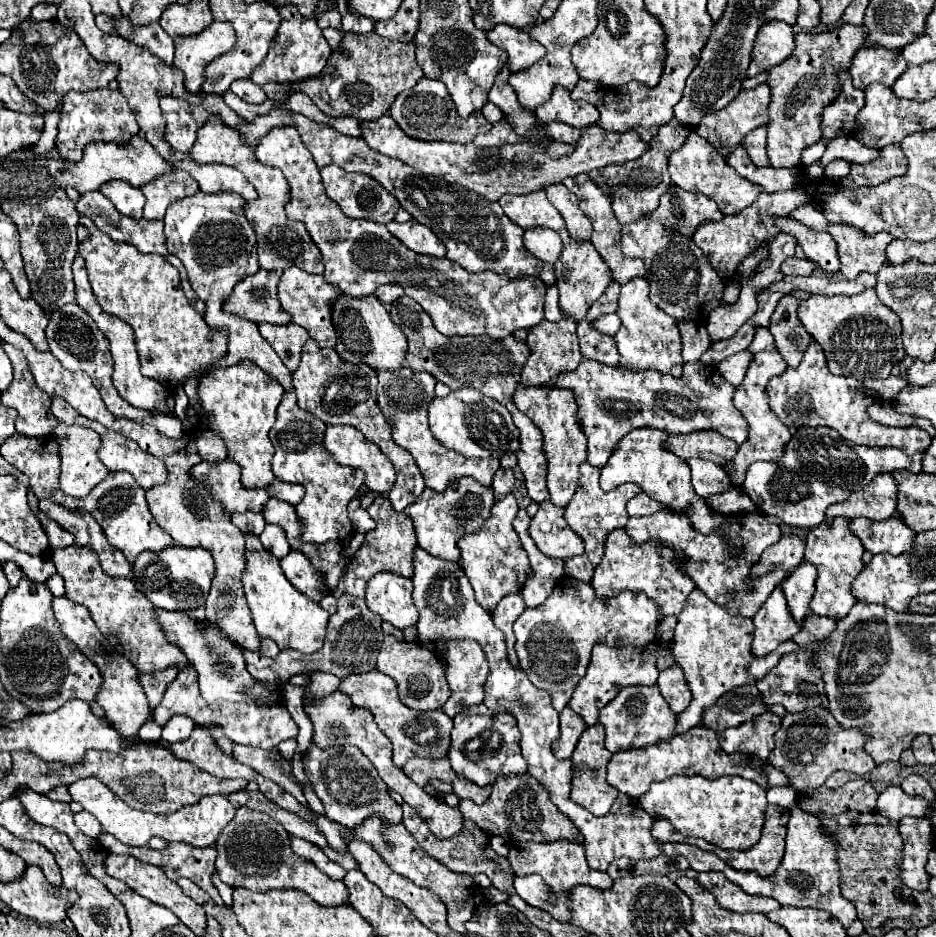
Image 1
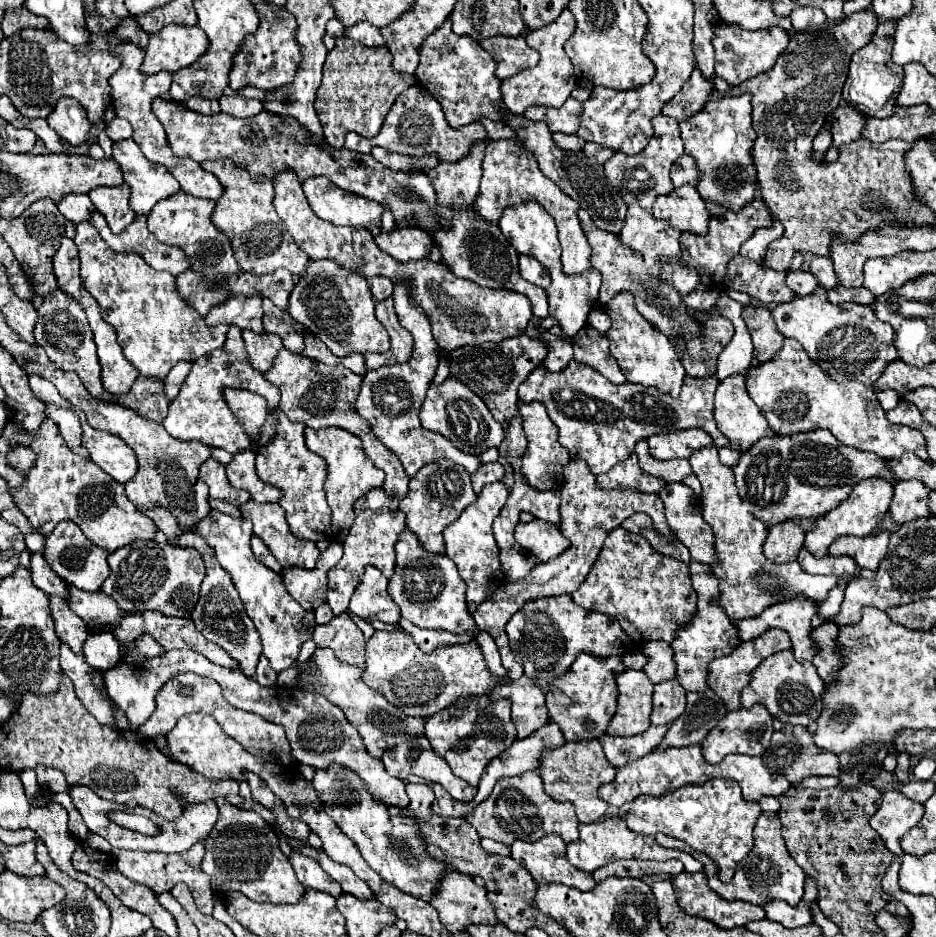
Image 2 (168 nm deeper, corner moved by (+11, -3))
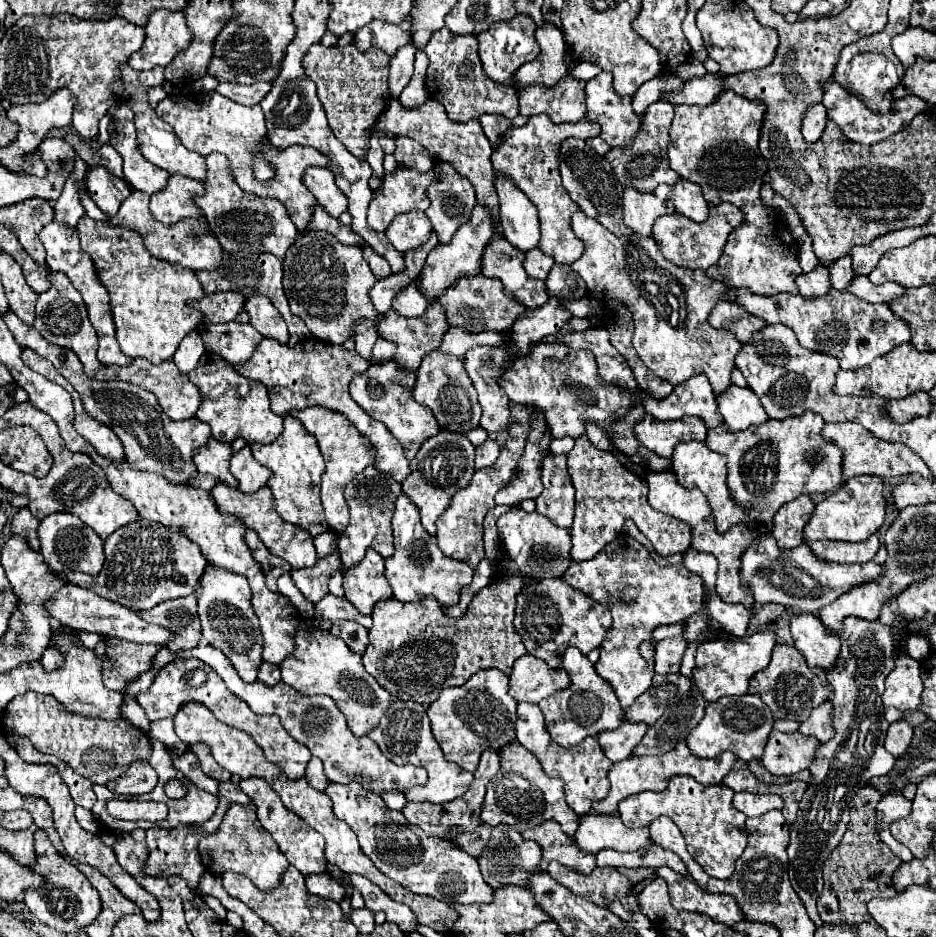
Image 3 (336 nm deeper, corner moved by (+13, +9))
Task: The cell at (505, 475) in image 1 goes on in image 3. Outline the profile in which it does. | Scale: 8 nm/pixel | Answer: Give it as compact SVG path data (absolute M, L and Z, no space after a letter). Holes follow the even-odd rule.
M487 439L481 447L477 447L477 457L475 457L475 469L483 469L483 467L491 467L495 463L495 459L499 457L499 445L491 439Z

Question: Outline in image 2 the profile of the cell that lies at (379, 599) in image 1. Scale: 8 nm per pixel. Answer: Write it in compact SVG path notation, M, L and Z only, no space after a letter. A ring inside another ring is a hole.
M367 565L361 583L351 595L349 611L369 623L373 621L393 623L393 625L399 623L401 613L397 611L397 605L393 603L393 599L389 599L387 581L389 579L381 575L377 567Z

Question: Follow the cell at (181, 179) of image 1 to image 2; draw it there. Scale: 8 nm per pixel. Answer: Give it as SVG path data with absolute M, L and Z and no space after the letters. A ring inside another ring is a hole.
M133 139L113 143L113 159L117 159L125 183L131 187L131 205L135 213L149 215L157 201L175 195L181 187L165 167L145 159Z

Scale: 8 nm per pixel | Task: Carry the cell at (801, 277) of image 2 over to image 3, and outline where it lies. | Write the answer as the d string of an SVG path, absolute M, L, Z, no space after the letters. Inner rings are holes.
M817 265L815 271L811 271L811 273L801 273L801 275L797 275L795 281L797 281L799 293L805 295L805 297L825 295L827 289L831 287L831 283L829 283L829 271L827 271L827 267L823 267L823 265Z

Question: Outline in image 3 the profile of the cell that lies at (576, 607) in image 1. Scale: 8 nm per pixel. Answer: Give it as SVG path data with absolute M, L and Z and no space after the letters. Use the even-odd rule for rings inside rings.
M539 579L527 585L517 595L515 631L523 639L527 653L543 659L549 667L561 665L561 655L567 647L577 647L581 653L589 653L599 647L611 629L611 613L601 603L573 589L563 579Z

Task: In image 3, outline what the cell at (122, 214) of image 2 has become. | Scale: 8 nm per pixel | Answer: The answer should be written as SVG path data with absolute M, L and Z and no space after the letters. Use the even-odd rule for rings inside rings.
M103 165L91 169L87 177L87 187L89 187L91 199L109 217L115 217L115 211L119 211L119 205L123 203L123 199L127 199L127 195L131 193L129 185L121 177L105 169Z

